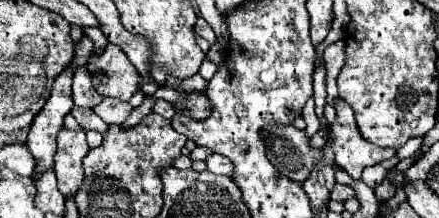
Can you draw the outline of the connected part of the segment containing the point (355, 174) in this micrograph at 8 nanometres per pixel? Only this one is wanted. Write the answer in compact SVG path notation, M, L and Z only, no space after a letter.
M337 97L333 107L337 111L337 117L331 125L335 161L343 165L343 169L353 179L361 179L361 171L367 165L377 165L385 159L391 159L397 153L397 149L379 149L361 137L355 125L353 109L347 105L347 101Z

